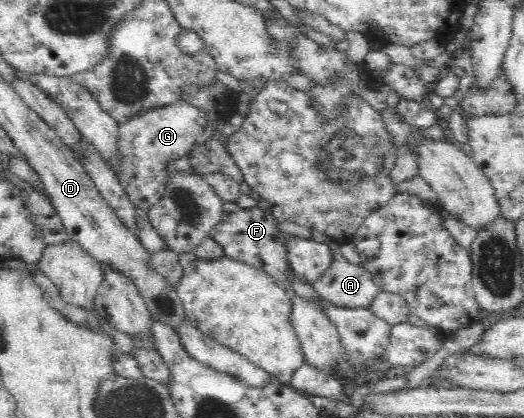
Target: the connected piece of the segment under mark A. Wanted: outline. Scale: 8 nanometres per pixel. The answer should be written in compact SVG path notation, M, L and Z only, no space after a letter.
M332 252L329 267L313 285L335 307L346 308L367 308L380 290L371 273L361 263L349 263L344 256L335 252Z

